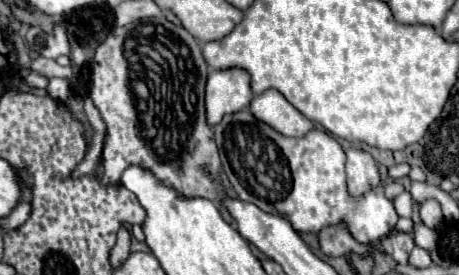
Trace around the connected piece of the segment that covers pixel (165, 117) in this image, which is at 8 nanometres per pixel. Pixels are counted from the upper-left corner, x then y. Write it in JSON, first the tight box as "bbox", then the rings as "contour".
{"bbox":[90,16,232,222],"contour":[[[166,16],[138,20],[124,28],[116,28],[98,46],[91,62],[91,73],[90,97],[106,124],[106,144],[101,156],[104,173],[100,182],[104,186],[111,185],[111,182],[118,184],[120,174],[130,164],[140,164],[152,170],[160,182],[176,188],[184,196],[200,196],[218,202],[224,220],[232,222],[232,216],[220,204],[224,196],[220,182],[220,158],[204,110],[208,64],[202,56],[198,40],[190,36],[190,32],[186,32],[182,26],[166,20]]]}

